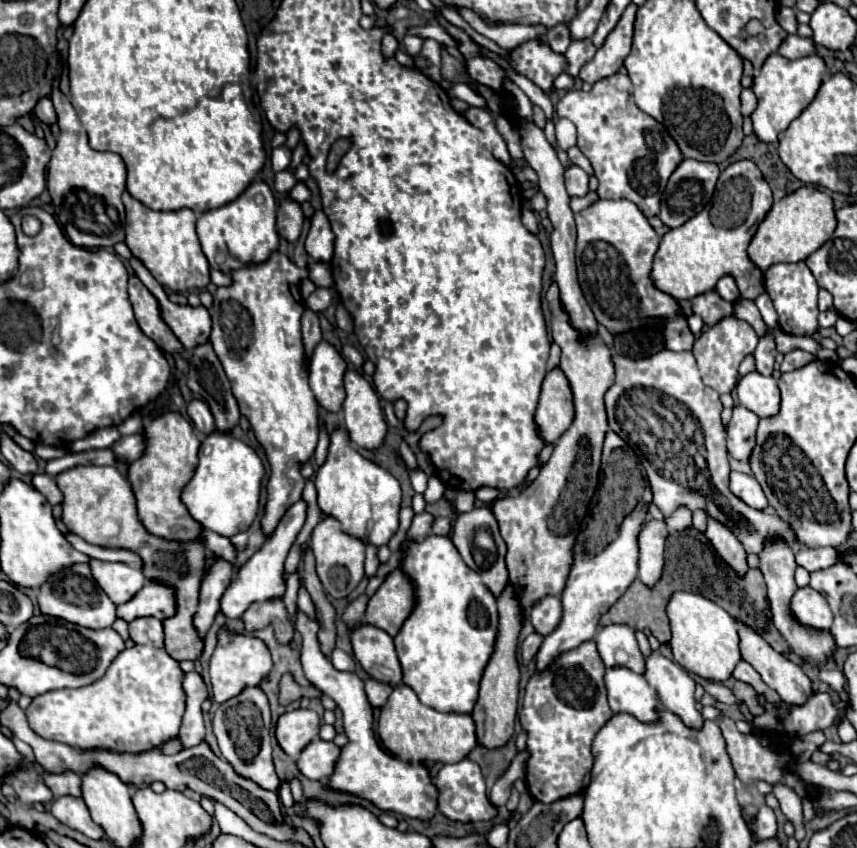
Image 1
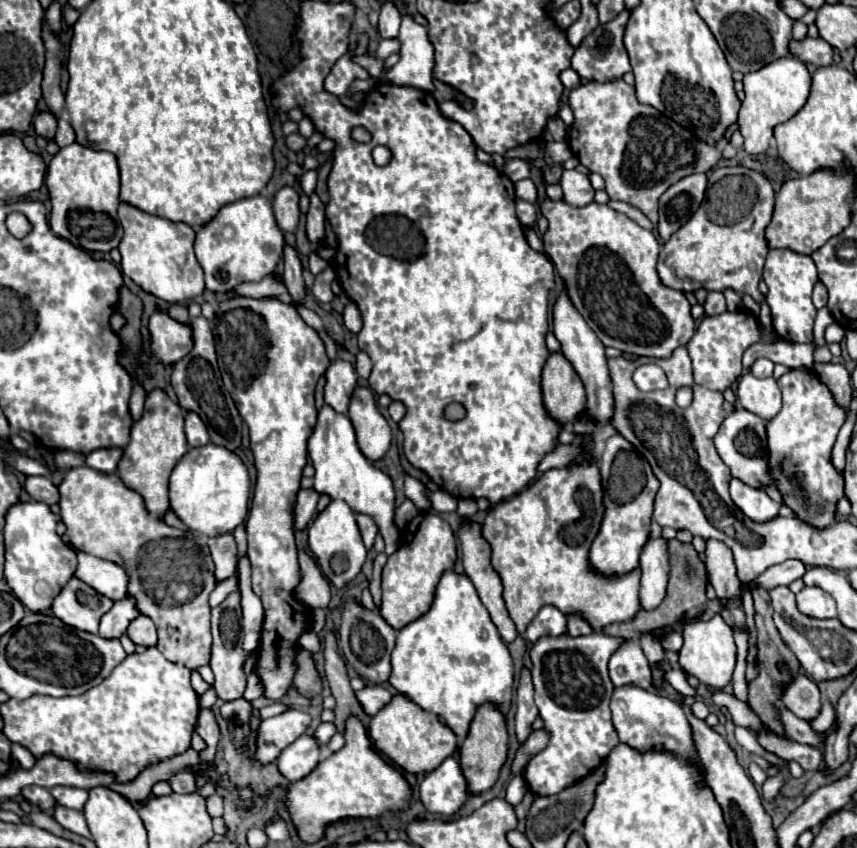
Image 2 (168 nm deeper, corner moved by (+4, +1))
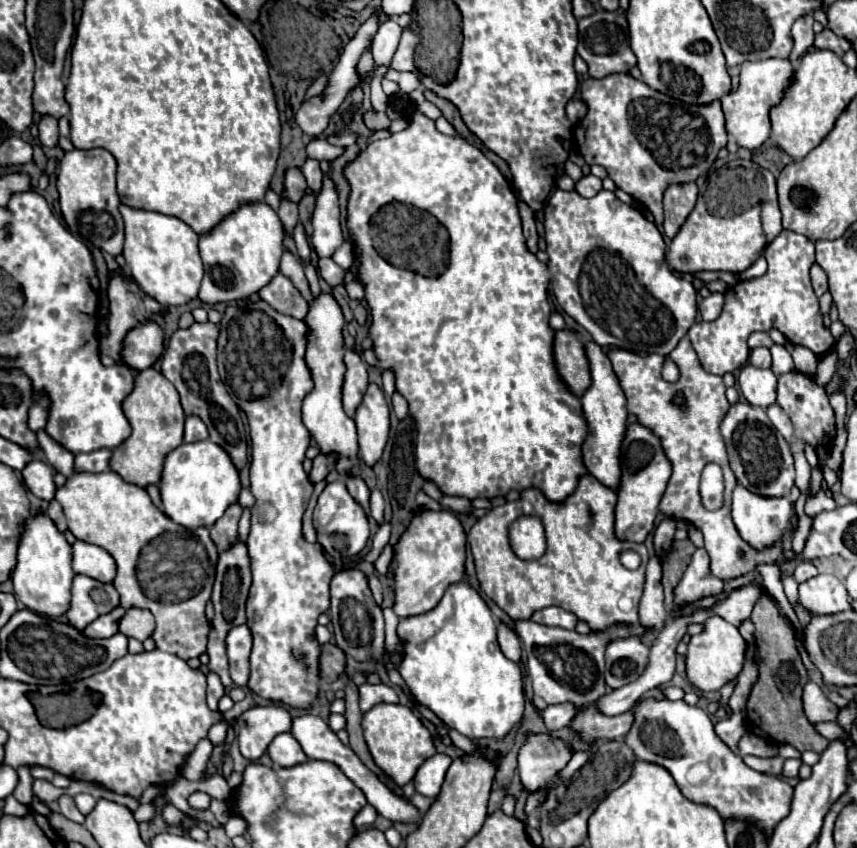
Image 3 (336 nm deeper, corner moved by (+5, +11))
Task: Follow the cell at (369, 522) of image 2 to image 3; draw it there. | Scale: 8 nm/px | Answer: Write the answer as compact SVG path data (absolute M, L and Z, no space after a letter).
M346 477L346 487L348 487L348 493L360 503L366 517L370 517L370 489L366 487L364 479L362 477Z

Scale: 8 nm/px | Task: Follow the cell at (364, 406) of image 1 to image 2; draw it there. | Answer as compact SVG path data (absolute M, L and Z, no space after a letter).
M355 389L347 415L355 427L361 453L369 461L379 461L391 445L391 427L387 419L379 413L371 389Z

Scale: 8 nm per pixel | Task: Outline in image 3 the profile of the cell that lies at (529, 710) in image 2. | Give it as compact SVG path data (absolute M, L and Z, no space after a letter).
M528 735L524 745L520 747L518 753L518 771L520 771L520 779L524 783L524 787L528 791L536 791L536 789L550 789L552 783L556 781L558 771L570 761L572 751L568 749L566 743L562 743L560 739L550 741L550 737L540 737L540 735Z

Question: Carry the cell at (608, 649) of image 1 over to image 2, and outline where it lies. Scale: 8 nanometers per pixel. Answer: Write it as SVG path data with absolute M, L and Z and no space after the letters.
M625 641L609 659L609 677L615 687L635 685L641 689L651 687L651 667L643 655L639 641Z

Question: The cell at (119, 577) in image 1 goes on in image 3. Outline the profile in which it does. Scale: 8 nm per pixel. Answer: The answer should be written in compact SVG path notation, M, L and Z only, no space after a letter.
M84 541L72 545L72 569L74 573L88 575L100 583L112 583L118 571L116 561L108 551Z

